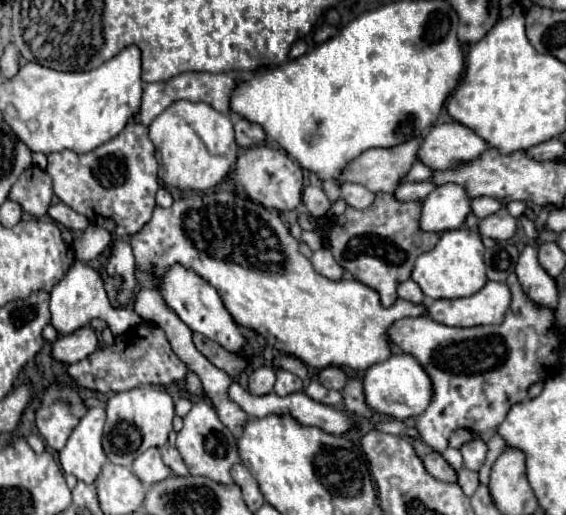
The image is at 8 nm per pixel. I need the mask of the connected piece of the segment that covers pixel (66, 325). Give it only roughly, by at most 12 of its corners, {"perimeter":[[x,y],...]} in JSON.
{"perimeter":[[74,261],[50,293],[62,335],[94,317],[116,337],[142,317],[110,305],[98,271]]}

